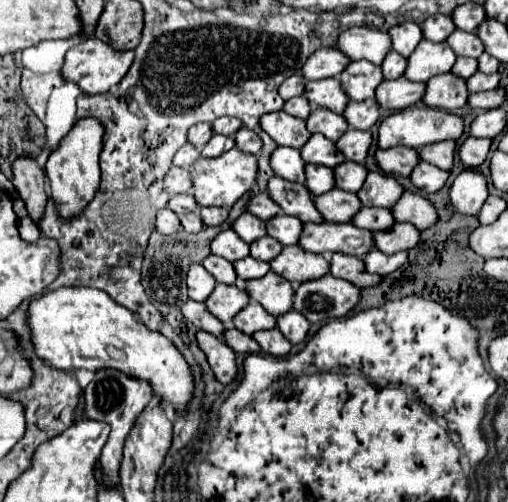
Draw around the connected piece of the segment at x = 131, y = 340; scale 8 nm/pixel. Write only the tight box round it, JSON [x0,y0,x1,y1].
[27,288,193,412]

